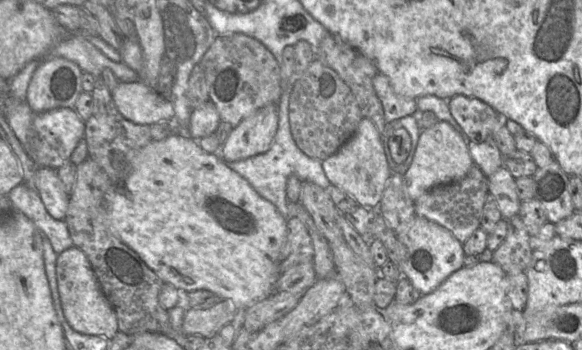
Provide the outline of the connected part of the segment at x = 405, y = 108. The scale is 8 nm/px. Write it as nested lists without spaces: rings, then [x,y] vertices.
[[[378,73],[373,78],[372,83],[382,104],[386,123],[418,113],[416,99],[398,95],[393,90],[388,77],[384,74]]]

